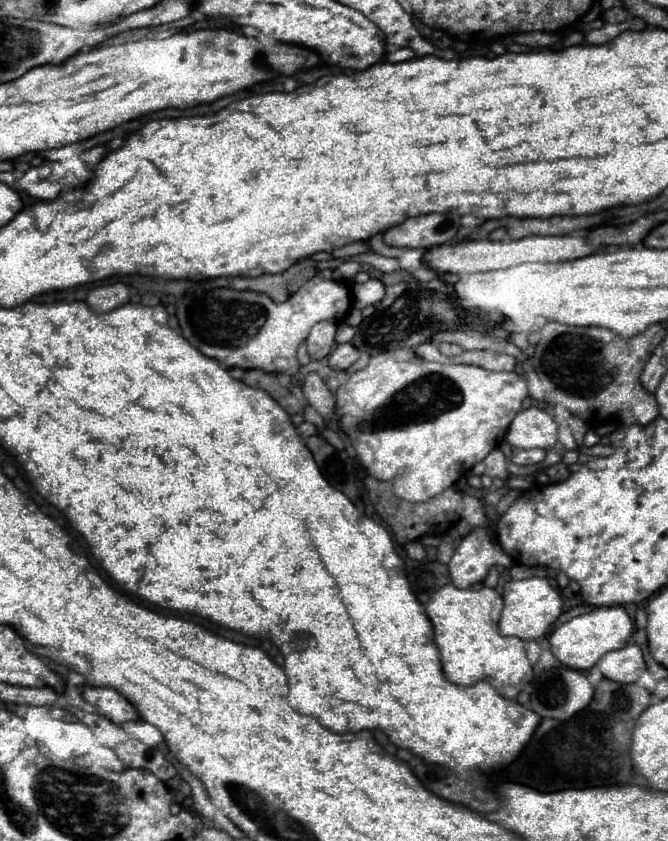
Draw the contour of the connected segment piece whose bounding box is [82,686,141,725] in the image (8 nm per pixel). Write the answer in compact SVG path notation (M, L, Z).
M85 686L82 696L86 702L95 708L97 713L105 715L107 719L111 719L117 725L141 719L137 709L111 687Z

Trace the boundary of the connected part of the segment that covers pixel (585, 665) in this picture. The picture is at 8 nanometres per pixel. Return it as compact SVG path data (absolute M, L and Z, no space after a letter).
M623 606L593 607L591 613L573 617L571 621L563 623L561 627L557 627L551 633L551 637L549 637L551 653L565 667L579 669L579 671L589 671L605 653L625 647L625 643L631 637L633 630L634 622L629 619L629 615Z

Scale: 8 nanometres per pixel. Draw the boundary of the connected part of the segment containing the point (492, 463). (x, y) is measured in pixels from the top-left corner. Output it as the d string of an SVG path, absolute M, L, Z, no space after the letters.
M495 449L495 451L491 451L483 461L479 461L473 469L471 469L471 473L473 475L489 475L489 477L501 477L501 479L505 479L507 477L507 461L505 461L505 455L501 453L501 449Z

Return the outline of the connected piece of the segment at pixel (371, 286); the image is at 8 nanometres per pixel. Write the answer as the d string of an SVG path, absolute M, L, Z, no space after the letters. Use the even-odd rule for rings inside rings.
M369 279L367 283L353 285L353 307L363 309L367 305L375 305L383 299L385 287L379 279Z

